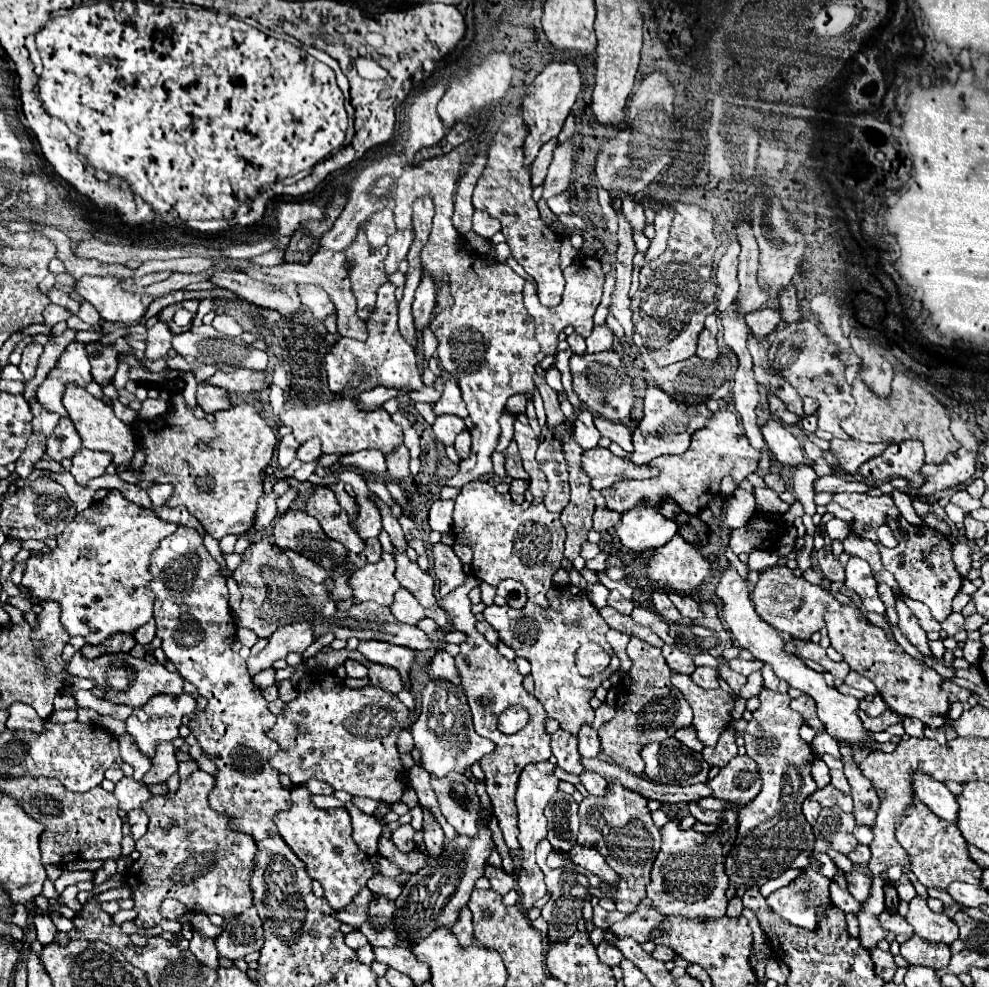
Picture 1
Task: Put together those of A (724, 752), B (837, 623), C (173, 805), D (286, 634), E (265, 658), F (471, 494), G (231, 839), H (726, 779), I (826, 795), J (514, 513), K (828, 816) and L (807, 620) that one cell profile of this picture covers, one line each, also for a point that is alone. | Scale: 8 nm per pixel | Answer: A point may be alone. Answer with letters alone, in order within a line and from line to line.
A
B
C G
D E
F J
H
I
K
L

